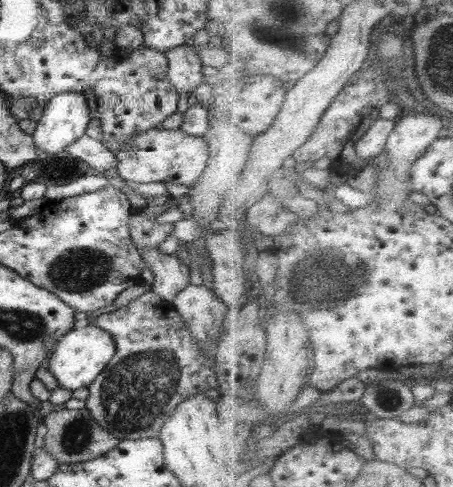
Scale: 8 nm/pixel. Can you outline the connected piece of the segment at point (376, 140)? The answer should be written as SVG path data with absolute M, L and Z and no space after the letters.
M379 119L375 125L371 127L365 135L358 141L358 154L362 160L372 160L374 157L385 154L388 149L388 143L397 129L397 121L389 121L389 119Z

